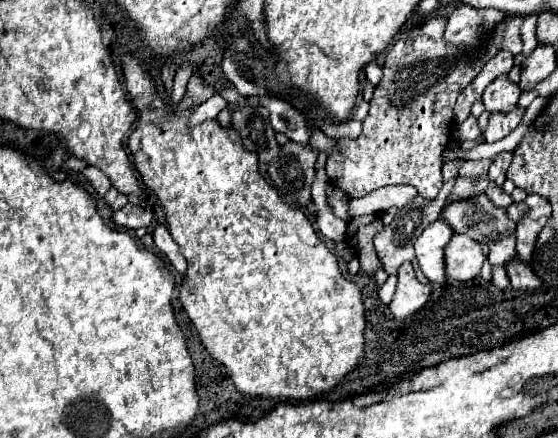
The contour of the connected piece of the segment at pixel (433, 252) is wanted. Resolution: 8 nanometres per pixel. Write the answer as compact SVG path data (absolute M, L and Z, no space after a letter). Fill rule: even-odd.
M437 219L431 225L427 225L425 231L415 241L415 255L419 267L431 283L441 285L447 279L443 249L451 241L451 237L453 237L453 229L447 225L447 221Z

